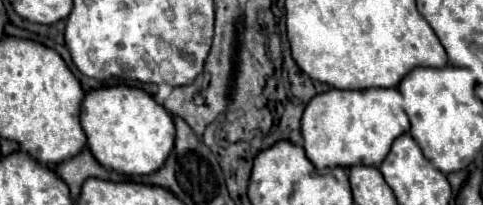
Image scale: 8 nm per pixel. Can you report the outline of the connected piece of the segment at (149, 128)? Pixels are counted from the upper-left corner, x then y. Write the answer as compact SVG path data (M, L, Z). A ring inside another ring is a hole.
M113 86L91 90L81 106L81 126L97 162L123 176L157 172L173 150L175 126L171 114L139 88Z

